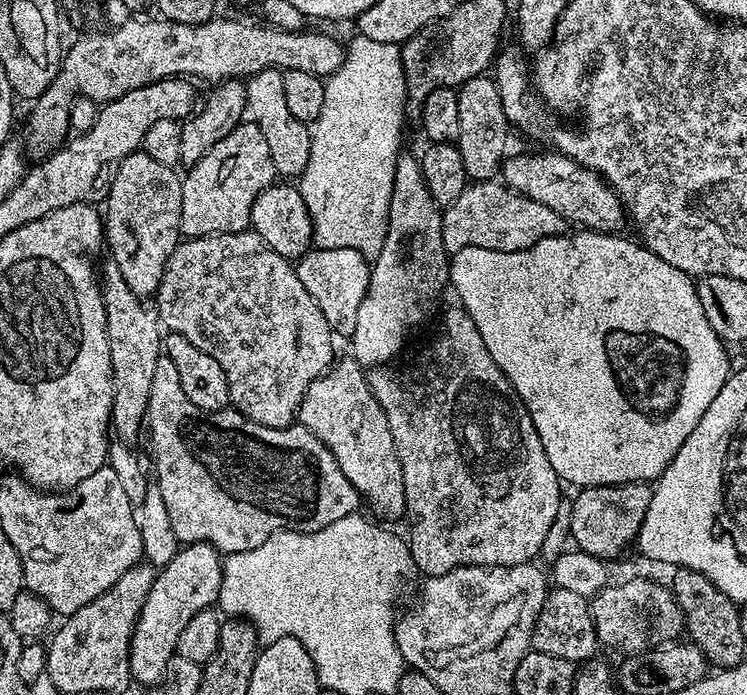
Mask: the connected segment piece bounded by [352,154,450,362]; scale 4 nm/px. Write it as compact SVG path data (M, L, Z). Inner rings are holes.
M397 155L392 187L392 202L388 211L388 233L384 239L382 250L374 257L372 272L368 276L368 287L364 296L356 306L354 319L356 325L352 328L352 348L360 360L368 362L388 362L391 356L400 352L404 339L424 320L424 315L432 308L432 299L443 290L444 284L450 280L450 256L444 250L442 238L441 205L434 202L430 190L426 186L426 178L422 174L422 166L414 155Z

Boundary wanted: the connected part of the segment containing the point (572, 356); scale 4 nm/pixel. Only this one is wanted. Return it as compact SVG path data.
M592 231L592 268L576 268L568 260L568 252L552 252L552 260L528 260L528 248L518 250L520 260L510 258L512 276L520 276L520 268L528 268L528 276L544 276L544 292L552 292L552 284L560 284L560 300L576 300L576 308L560 308L560 316L538 316L538 318L516 318L518 328L538 328L544 332L544 350L528 348L528 356L499 354L500 368L507 374L508 380L516 388L528 407L532 421L542 438L546 456L550 464L560 475L561 481L577 484L577 489L598 487L599 484L626 484L636 481L655 482L668 469L669 464L687 443L695 428L699 427L707 410L718 398L730 375L728 352L720 341L718 333L712 329L708 316L704 313L704 304L696 293L696 284L691 275L675 268L662 258L655 256L643 243L623 240L620 234L605 234Z

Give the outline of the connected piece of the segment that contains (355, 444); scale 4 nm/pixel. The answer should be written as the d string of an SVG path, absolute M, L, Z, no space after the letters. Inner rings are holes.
M336 371L325 372L306 390L300 403L299 423L328 449L332 459L338 462L339 475L354 486L373 517L381 516L376 517L381 521L396 520L399 516L401 519L408 511L408 503L390 422L386 420L378 398L374 398L363 371Z

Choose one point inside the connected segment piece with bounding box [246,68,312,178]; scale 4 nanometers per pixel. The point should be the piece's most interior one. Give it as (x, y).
(290, 139)

